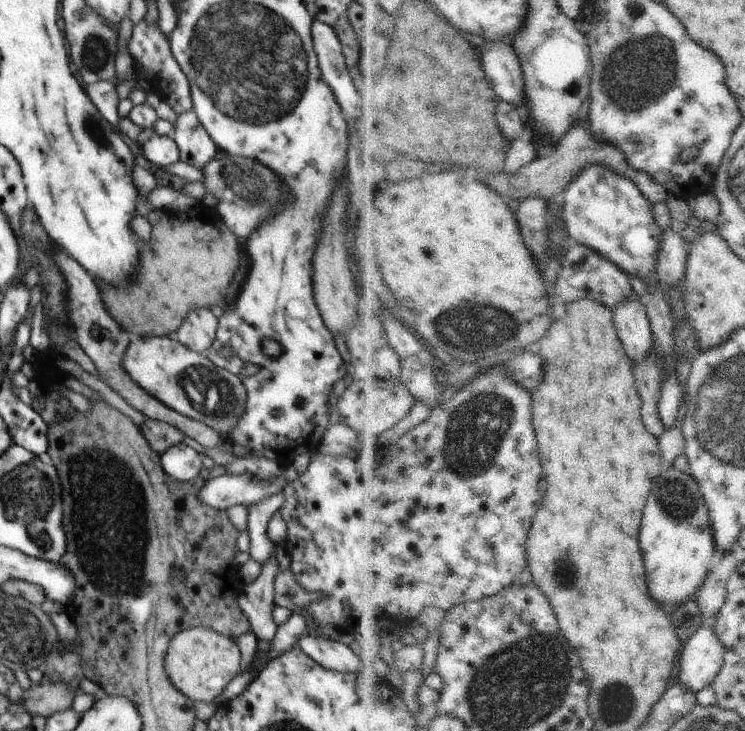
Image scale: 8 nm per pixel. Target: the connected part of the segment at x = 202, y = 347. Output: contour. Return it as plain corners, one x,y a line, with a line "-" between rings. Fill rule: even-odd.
194,310
188,313
173,337
194,352
205,353
214,342
219,319
212,310

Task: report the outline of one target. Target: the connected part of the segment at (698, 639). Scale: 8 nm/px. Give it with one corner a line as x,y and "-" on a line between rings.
702,627
681,652
679,683
689,686
696,694
713,688
726,664
726,648
715,629

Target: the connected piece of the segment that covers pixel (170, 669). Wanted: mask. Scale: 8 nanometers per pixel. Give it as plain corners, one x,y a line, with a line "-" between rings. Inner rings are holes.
206,626
187,627
171,638
170,646
164,656
164,670
170,682
184,696
198,702
212,702
220,696
226,685
236,678
240,671
242,654
230,633
223,635

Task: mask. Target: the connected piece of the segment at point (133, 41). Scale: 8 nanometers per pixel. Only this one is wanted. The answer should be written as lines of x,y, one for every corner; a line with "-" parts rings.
142,19
133,24
132,35
126,45
126,50
134,60
134,65
139,69
140,74
143,71
147,73
147,82
152,86
149,93
158,94
176,114
193,110
188,79
176,62
176,58
172,56
169,36
161,32
158,23
147,23
146,20

